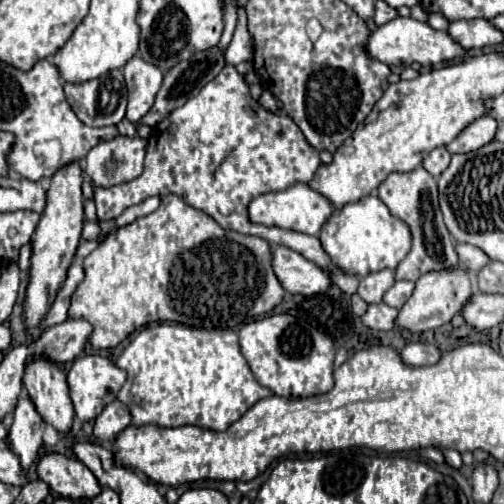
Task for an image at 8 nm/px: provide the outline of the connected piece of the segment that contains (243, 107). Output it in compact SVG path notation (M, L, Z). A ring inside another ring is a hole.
M226 65L196 97L174 109L170 117L152 129L144 173L140 177L116 187L94 189L96 215L100 221L112 221L124 209L142 203L146 197L174 193L194 209L208 213L222 229L258 235L272 247L288 247L322 269L342 273L342 269L330 261L318 237L282 227L254 225L250 217L246 217L246 205L250 205L254 197L282 191L292 183L308 183L318 165L318 151L308 145L298 125L294 125L288 115L276 115L262 109L260 103L252 99L244 75L240 75L234 65Z

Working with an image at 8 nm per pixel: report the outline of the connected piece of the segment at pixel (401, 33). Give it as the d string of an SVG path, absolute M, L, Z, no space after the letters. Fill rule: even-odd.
M396 17L384 25L380 25L376 31L370 33L366 39L366 55L370 59L382 61L386 65L412 65L414 61L420 65L436 65L448 59L456 59L464 53L464 49L454 43L446 31L434 31L428 23L420 23L412 17Z

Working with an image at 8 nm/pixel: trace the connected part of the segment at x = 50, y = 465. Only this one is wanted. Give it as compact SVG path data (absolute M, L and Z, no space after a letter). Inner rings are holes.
M44 455L38 463L38 477L66 499L92 501L102 493L102 485L96 481L94 473L78 459L68 459L64 455Z

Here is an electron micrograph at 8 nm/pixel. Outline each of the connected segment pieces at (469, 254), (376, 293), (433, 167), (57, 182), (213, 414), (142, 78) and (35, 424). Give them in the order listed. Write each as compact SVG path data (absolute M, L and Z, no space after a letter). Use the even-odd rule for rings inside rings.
M456 245L456 253L458 253L458 257L460 257L462 267L466 267L466 269L470 269L470 271L474 271L474 273L478 273L478 271L490 261L490 259L486 257L486 253L480 251L480 249L474 247L474 245Z
M382 269L376 273L368 273L358 287L358 295L366 301L366 303L382 303L384 293L394 285L394 273L390 269Z
M438 147L438 149L434 149L426 159L424 159L424 167L434 175L434 177L438 177L444 169L446 169L446 165L450 163L450 153L448 153L448 149L446 147Z
M70 163L58 169L52 177L52 185L46 191L46 209L42 219L32 237L32 257L30 257L30 281L24 295L24 325L30 333L30 339L36 341L44 327L40 325L46 319L50 305L60 291L72 259L76 255L76 247L82 235L84 223L84 209L82 209L82 169L78 163Z
M150 323L124 349L116 367L128 373L118 399L128 405L132 425L198 425L226 431L254 403L272 393L252 375L240 353L238 333L230 328L202 329L182 323Z
M134 55L124 65L124 77L128 87L126 119L138 123L156 101L158 89L162 87L162 71L156 65L150 65Z
M22 395L18 399L16 411L14 411L14 421L10 425L8 441L12 445L12 451L22 459L22 465L26 471L32 465L32 461L42 445L44 427L46 427L46 421L40 417L40 413L36 411L30 397Z

